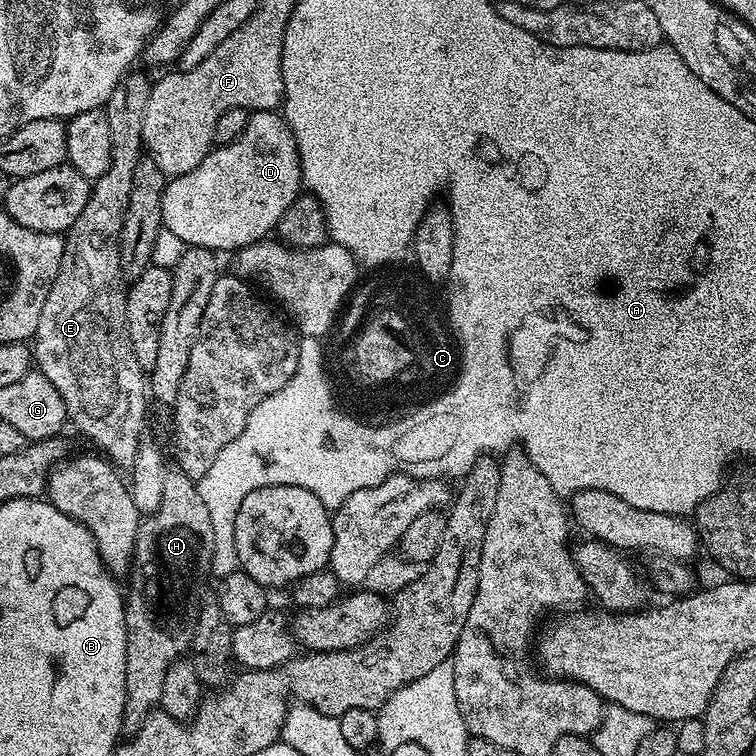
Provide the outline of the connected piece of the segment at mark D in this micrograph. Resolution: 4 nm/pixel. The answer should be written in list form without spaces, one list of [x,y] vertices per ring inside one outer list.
[[[279,111],[253,112],[238,139],[213,147],[190,174],[173,176],[165,183],[160,211],[163,231],[173,232],[184,246],[208,248],[217,254],[236,254],[244,247],[263,241],[269,235],[267,232],[279,225],[282,214],[290,210],[301,192],[300,155],[292,127]]]

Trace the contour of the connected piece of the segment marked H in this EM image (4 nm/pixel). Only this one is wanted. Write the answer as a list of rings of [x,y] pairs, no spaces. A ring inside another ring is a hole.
[[[169,471],[162,493],[162,506],[158,506],[158,510],[151,513],[138,530],[132,571],[126,580],[125,733],[137,732],[151,712],[160,708],[166,670],[170,670],[170,666],[191,649],[204,583],[210,580],[215,548],[210,510],[206,510],[206,502],[202,502],[197,481],[182,471]]]

